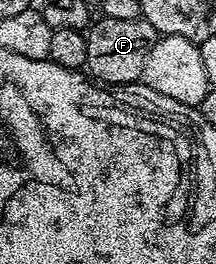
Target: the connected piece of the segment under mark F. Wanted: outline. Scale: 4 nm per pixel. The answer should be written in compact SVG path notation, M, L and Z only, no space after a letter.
M100 16L86 30L85 36L87 39L86 72L103 85L133 85L142 78L145 59L149 59L149 51L153 51L161 35L155 30L153 23L143 20L142 17L109 19Z

